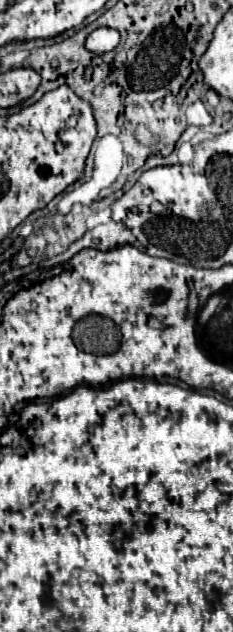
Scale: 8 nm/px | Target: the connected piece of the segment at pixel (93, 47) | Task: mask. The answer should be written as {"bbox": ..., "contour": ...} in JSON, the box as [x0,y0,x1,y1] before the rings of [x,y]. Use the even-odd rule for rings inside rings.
{"bbox":[86,28,120,54],"contour":[[[98,28],[86,38],[86,48],[94,54],[106,54],[120,42],[120,34],[114,28]]]}

